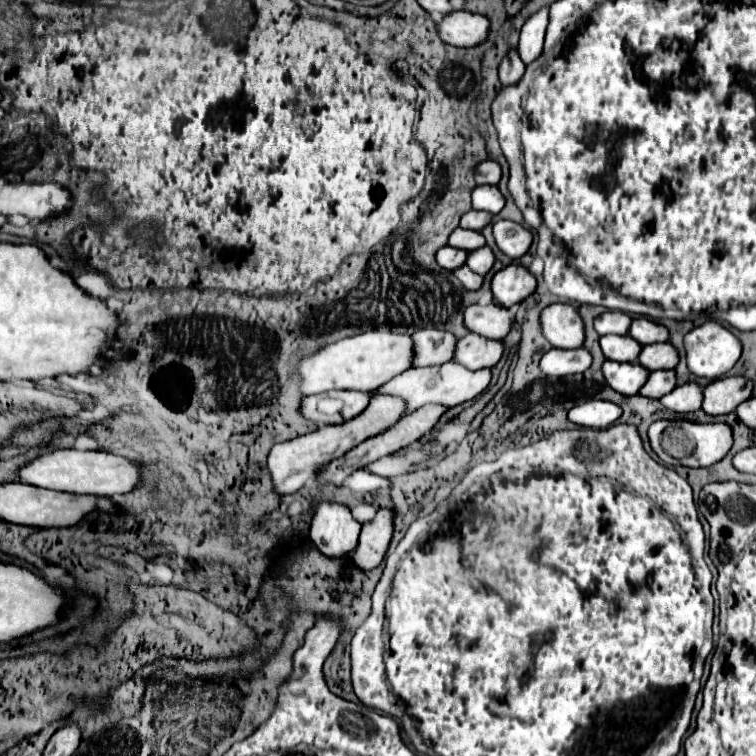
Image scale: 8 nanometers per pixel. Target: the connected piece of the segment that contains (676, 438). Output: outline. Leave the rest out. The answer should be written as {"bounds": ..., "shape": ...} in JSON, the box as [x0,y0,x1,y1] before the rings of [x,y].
{"bounds":[648,420,732,468],"shape":[[[658,420],[648,430],[652,450],[668,466],[688,466],[688,468],[706,468],[720,462],[732,448],[732,428],[724,422],[700,424],[690,420]]]}

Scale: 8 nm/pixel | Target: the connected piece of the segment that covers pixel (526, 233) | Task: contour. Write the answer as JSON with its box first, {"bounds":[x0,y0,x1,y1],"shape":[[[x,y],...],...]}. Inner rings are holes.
{"bounds":[494,220,532,258],"shape":[[[498,220],[494,224],[494,238],[498,248],[510,258],[520,258],[532,244],[532,232],[512,220]]]}

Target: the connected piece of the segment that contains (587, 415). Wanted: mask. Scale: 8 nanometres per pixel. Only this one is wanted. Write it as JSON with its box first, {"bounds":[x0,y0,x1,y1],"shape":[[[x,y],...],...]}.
{"bounds":[568,400,622,428],"shape":[[[586,400],[568,412],[568,418],[584,428],[608,428],[620,416],[622,408],[606,400]]]}

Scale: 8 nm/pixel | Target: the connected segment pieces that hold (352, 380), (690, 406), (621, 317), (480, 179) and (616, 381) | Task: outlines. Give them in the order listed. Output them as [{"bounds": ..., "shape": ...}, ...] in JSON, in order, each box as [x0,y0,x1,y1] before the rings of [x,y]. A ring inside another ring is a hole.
[{"bounds":[298,332,414,396],"shape":[[[364,332],[358,336],[344,338],[340,342],[328,344],[320,352],[306,356],[298,366],[300,390],[306,396],[328,392],[328,390],[374,390],[386,380],[392,380],[400,372],[412,368],[414,344],[408,334],[392,334],[392,332]]]},{"bounds":[660,382,704,412],"shape":[[[686,382],[676,386],[670,394],[662,396],[660,402],[674,412],[694,412],[702,406],[702,390],[704,388],[698,382]]]},{"bounds":[594,312,632,336],"shape":[[[604,312],[594,320],[594,328],[600,336],[604,334],[626,334],[630,330],[632,318],[622,312]]]},{"bounds":[476,160,502,184],"shape":[[[486,160],[476,168],[476,184],[498,184],[502,178],[502,168],[494,160]]]},{"bounds":[602,360,650,396],"shape":[[[606,360],[602,366],[604,378],[616,392],[624,396],[634,396],[640,392],[640,388],[646,384],[650,370],[642,368],[638,362],[610,362]]]}]

